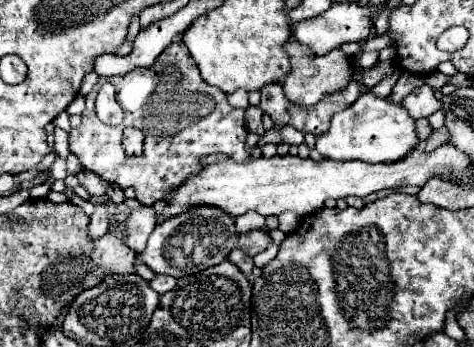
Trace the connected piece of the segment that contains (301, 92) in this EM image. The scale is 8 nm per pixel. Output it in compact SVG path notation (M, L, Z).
M294 40L286 44L286 52L290 54L290 64L292 70L290 74L284 78L284 92L288 96L288 100L292 100L294 104L300 106L312 106L318 104L324 96L334 94L344 90L350 80L356 76L356 66L350 60L350 56L346 56L340 48L338 50L330 50L326 56L310 56L310 48L304 44L296 44Z

